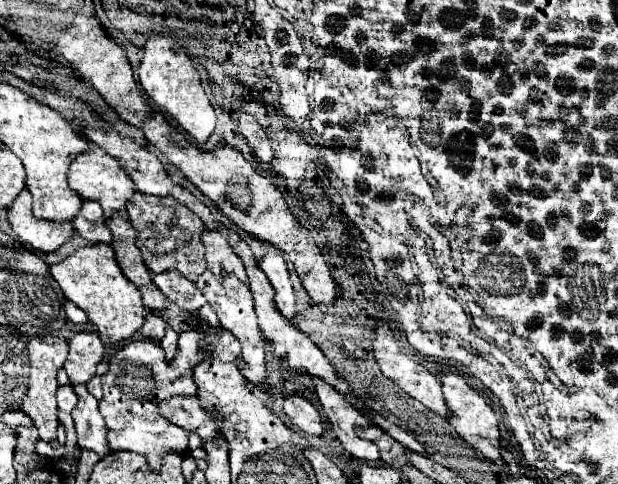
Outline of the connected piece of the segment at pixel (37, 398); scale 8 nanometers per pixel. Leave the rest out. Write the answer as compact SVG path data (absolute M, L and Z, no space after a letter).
M34 335L34 339L26 339L26 363L30 363L30 375L26 375L26 399L22 399L22 409L34 423L40 433L40 439L50 443L56 439L58 419L56 419L56 373L62 369L68 355L68 343L58 335Z

